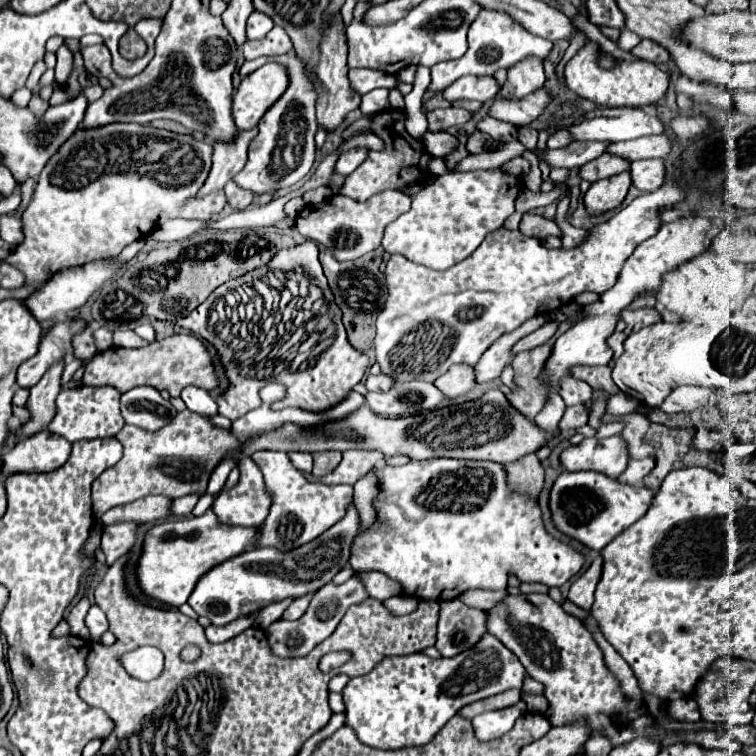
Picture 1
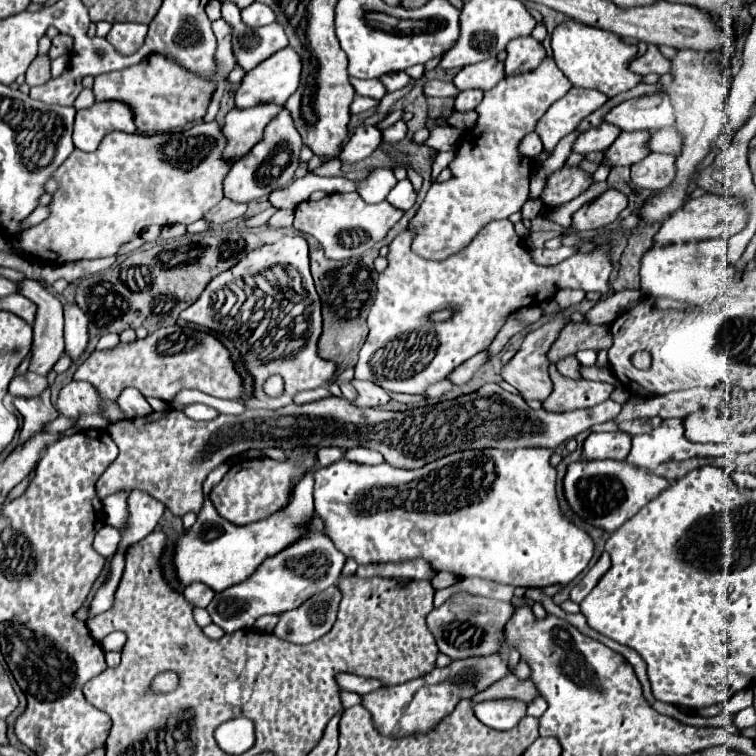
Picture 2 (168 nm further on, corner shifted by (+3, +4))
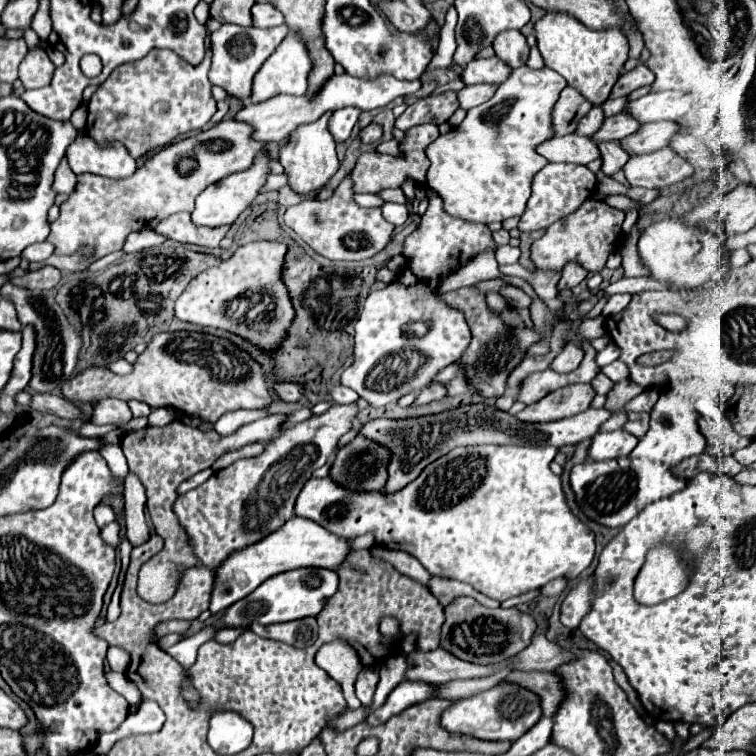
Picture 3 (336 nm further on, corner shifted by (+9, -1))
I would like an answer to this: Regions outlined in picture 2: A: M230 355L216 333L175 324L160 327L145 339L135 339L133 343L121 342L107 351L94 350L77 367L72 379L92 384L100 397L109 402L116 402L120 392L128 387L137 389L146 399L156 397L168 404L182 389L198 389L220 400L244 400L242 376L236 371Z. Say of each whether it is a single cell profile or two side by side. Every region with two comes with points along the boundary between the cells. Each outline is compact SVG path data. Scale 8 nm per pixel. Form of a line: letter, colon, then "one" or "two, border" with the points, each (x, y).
A: one

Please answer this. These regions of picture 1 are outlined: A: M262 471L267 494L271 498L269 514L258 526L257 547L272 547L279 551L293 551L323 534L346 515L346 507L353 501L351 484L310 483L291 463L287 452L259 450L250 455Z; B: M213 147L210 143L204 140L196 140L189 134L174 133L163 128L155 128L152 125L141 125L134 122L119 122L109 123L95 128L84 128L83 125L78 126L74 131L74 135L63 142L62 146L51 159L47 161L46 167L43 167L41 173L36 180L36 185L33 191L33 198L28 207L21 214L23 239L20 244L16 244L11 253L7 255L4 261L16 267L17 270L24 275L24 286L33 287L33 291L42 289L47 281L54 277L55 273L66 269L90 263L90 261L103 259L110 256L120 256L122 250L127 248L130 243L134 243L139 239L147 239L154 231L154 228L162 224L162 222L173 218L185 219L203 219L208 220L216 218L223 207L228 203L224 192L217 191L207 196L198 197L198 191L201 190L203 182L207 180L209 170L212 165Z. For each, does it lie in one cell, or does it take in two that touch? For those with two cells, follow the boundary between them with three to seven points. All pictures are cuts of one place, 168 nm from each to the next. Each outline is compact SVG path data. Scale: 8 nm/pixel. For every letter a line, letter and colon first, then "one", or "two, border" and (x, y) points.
A: one
B: one

